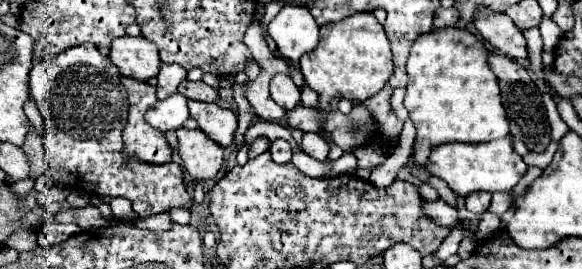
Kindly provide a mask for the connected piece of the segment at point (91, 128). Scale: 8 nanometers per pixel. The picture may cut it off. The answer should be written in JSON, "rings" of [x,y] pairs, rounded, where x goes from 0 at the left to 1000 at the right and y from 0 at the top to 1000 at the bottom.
{"rings":[[[137,164],[117,178],[93,208],[89,223],[72,223],[52,260],[52,349],[62,364],[65,401],[76,446],[76,520],[79,520],[79,639],[62,669],[69,684],[69,714],[79,691],[107,684],[113,699],[144,706],[158,729],[192,736],[213,729],[227,751],[230,788],[241,810],[285,788],[292,773],[326,773],[330,743],[313,677],[309,610],[254,610],[213,572],[210,483],[220,461],[220,349],[206,305],[203,253],[189,230],[186,208],[175,208],[158,164]]]}

